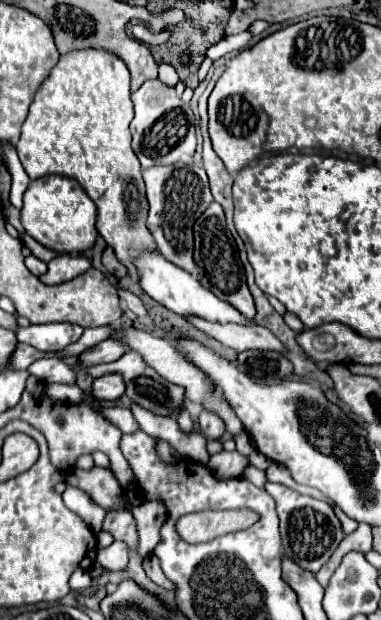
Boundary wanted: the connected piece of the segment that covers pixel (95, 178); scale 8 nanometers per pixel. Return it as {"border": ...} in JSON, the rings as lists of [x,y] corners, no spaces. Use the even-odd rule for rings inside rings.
{"border":[[[96,48],[72,50],[60,56],[58,64],[50,70],[46,82],[40,84],[40,88],[36,90],[16,150],[26,174],[32,180],[46,174],[62,174],[68,178],[76,178],[80,182],[80,186],[86,190],[86,194],[92,198],[92,202],[98,208],[96,228],[100,236],[114,248],[118,260],[128,268],[130,276],[138,280],[132,258],[142,248],[146,246],[156,248],[156,244],[146,228],[148,200],[146,200],[144,180],[140,174],[140,162],[130,148],[132,136],[128,124],[132,118],[134,118],[134,110],[130,100],[130,74],[124,62],[120,62],[120,58],[116,58],[112,52],[106,50],[96,50]]]}

